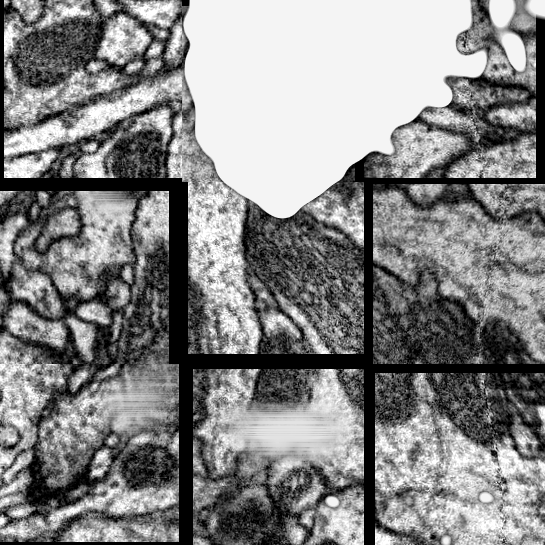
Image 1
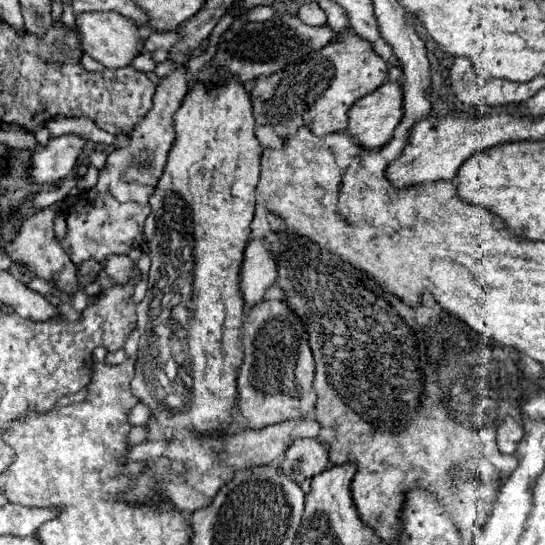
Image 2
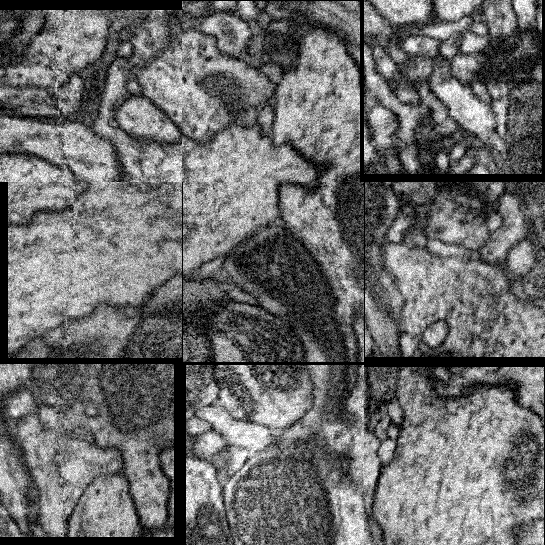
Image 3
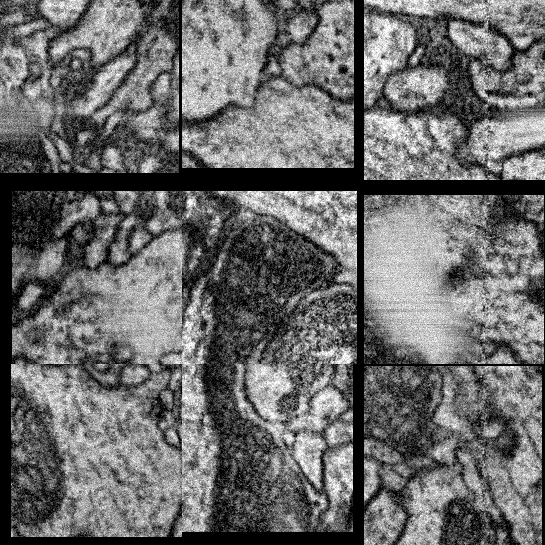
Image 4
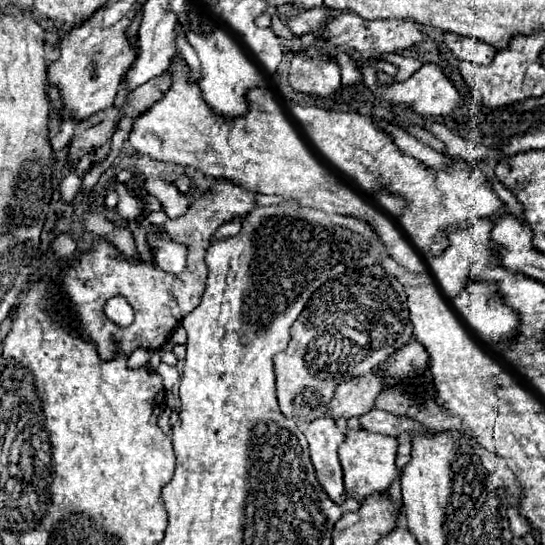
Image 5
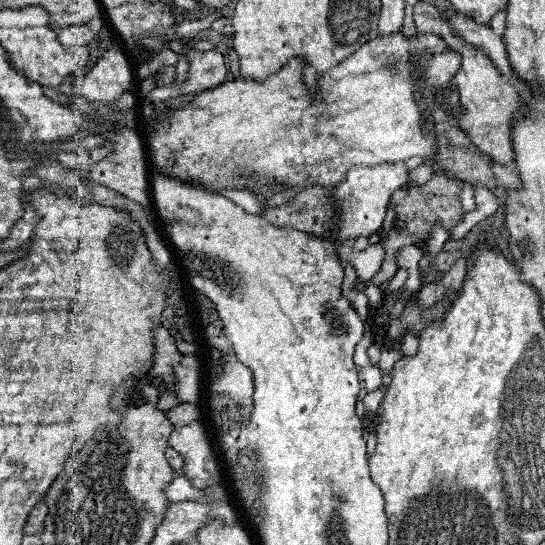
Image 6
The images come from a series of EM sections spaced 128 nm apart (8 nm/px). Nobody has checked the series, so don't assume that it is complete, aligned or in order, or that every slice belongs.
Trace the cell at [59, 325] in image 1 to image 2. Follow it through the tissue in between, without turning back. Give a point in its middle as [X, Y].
[30, 305]

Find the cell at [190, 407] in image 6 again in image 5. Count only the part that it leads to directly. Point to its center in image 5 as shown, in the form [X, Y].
[383, 422]

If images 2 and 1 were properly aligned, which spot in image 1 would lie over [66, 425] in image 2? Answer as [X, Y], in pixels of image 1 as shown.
[61, 428]

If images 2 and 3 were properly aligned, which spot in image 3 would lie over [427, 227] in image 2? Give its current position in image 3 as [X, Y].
[123, 222]

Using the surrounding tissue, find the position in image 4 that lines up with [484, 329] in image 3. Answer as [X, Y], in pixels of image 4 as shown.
[61, 350]

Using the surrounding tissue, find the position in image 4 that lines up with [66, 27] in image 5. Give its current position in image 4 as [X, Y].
[51, 27]

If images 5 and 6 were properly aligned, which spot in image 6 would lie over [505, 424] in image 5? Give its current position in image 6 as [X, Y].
[62, 432]

